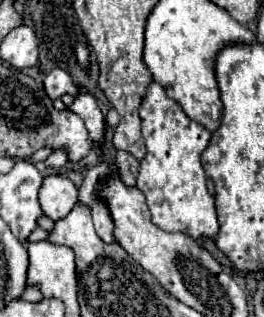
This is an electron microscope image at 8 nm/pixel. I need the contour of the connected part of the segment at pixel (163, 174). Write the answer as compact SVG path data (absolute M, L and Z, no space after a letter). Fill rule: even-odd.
M153 82L141 102L141 126L143 126L143 138L145 138L145 146L147 146L147 154L141 160L141 170L137 176L137 188L145 194L153 222L167 232L183 232L187 236L191 236L193 240L207 236L207 238L215 238L219 232L219 224L217 224L217 212L215 212L215 200L213 196L207 192L207 176L203 172L201 166L201 154L209 144L211 132L207 128L203 128L201 124L193 122L189 116L185 116L183 110L179 110L177 102L165 96L165 90L161 84Z

